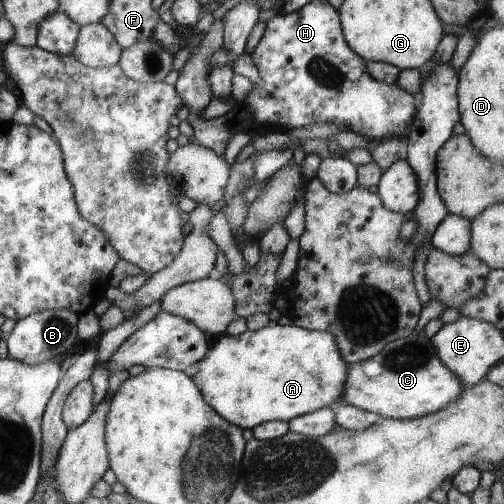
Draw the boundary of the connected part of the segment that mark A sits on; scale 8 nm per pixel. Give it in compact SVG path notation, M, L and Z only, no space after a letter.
M272 322L256 332L246 330L238 336L221 336L196 366L198 371L192 378L204 394L204 400L232 424L251 430L265 422L290 422L297 416L323 408L333 408L335 404L339 404L341 398L343 399L349 372L349 365L333 332L310 330L296 325L283 326Z

